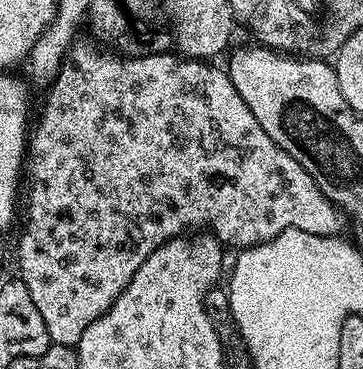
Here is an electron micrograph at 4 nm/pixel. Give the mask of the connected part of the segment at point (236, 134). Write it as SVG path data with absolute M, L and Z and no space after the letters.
M73 40L72 46L68 49L68 54L64 56L62 67L58 71L58 75L52 80L51 85L47 86L44 97L44 106L40 109L40 118L35 118L34 124L30 129L30 136L26 141L26 171L28 167L28 218L24 221L24 234L20 237L20 246L16 249L16 261L20 264L19 280L26 283L26 291L30 291L30 299L34 299L34 307L38 307L38 311L42 314L42 321L46 323L46 331L48 332L49 342L53 345L70 345L79 346L80 337L84 333L86 327L90 327L90 323L94 323L102 314L108 311L108 308L114 303L114 299L120 294L130 283L130 279L134 275L134 271L138 271L138 267L144 262L150 254L155 251L159 245L164 245L171 241L173 237L179 237L191 225L209 225L211 236L220 242L221 246L229 247L233 245L236 251L243 251L252 248L253 245L260 244L261 241L271 241L277 237L283 229L302 229L307 233L321 233L324 237L330 237L341 232L340 228L346 225L346 218L330 199L326 199L326 195L322 195L322 191L318 187L318 183L314 183L314 179L302 167L302 163L298 163L298 159L294 159L285 151L278 143L274 143L274 139L270 139L270 135L266 135L266 131L262 129L258 123L258 119L254 117L254 111L250 111L250 107L242 99L242 95L238 93L234 87L234 83L228 78L227 72L223 68L215 69L215 64L205 63L200 59L181 59L179 56L169 53L151 53L146 57L115 57L112 51L105 51L95 40L88 41Z

